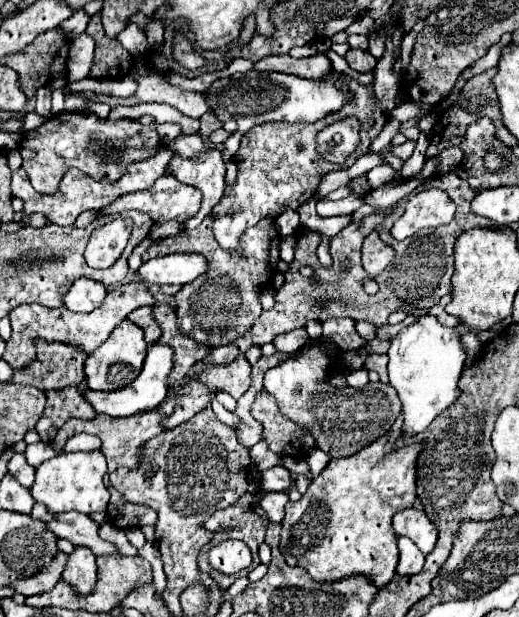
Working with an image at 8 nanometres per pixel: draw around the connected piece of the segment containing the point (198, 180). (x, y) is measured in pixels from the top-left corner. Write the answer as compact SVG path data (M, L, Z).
M214 149L198 159L172 157L170 169L176 179L202 191L203 199L198 213L185 223L186 229L195 229L220 201L220 195L224 195L226 163L222 159L222 153Z

